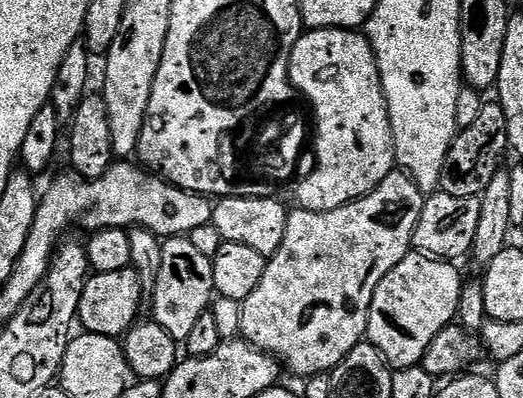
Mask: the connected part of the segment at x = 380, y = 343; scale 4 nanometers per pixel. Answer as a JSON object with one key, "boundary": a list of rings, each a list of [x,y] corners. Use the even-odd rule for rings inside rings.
{"boundary":[[[411,254],[403,258],[382,279],[380,286],[376,286],[376,294],[372,294],[365,339],[373,344],[375,350],[385,358],[391,369],[419,367],[428,346],[432,346],[432,338],[436,338],[440,330],[455,323],[464,276],[454,268],[457,267],[448,260],[439,260],[425,254]]]}

